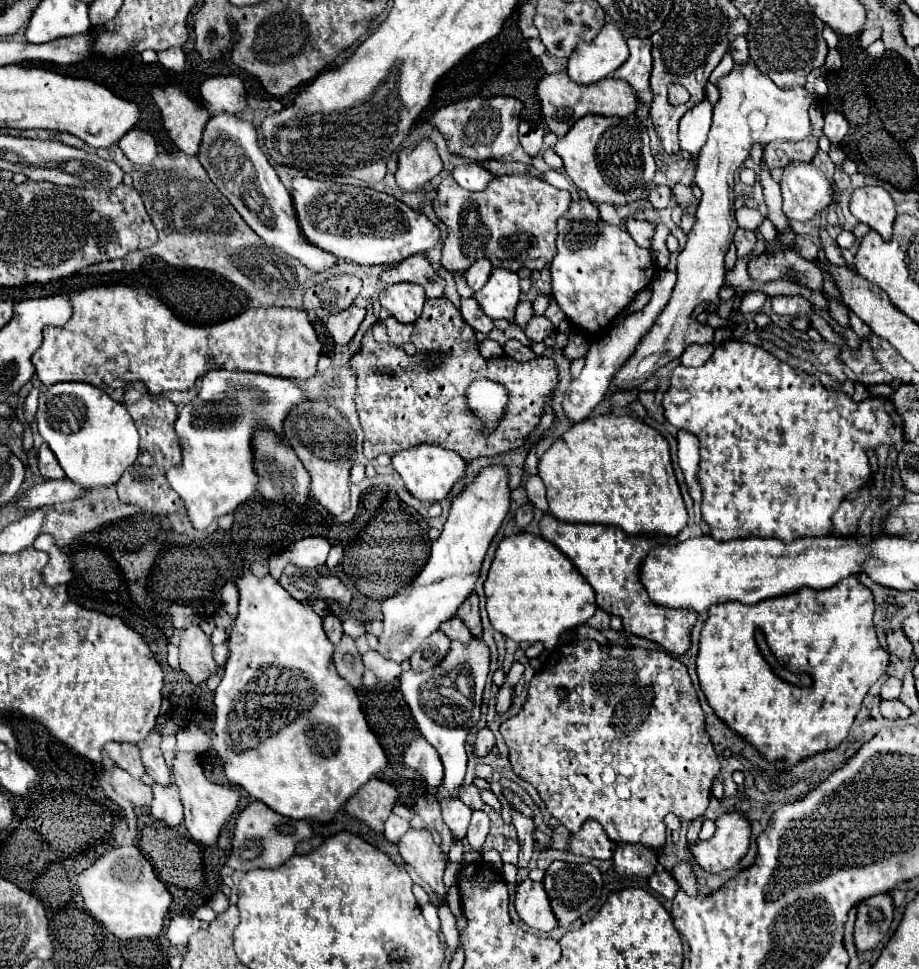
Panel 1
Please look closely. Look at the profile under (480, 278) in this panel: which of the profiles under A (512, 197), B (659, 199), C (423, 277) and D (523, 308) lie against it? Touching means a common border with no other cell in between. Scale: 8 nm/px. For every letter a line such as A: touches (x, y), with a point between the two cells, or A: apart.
A: touches (478, 258)
B: apart
C: apart
D: apart

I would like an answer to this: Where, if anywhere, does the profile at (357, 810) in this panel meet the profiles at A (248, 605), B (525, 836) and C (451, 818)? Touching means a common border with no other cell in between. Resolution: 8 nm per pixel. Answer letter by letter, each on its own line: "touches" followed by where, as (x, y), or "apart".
A: touches (357, 790)
B: apart
C: apart

